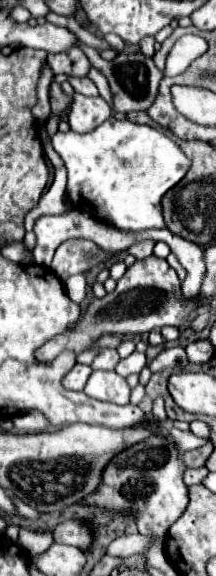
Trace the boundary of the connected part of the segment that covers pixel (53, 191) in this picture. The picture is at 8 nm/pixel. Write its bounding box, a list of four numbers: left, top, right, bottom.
[26,166,66,230]

